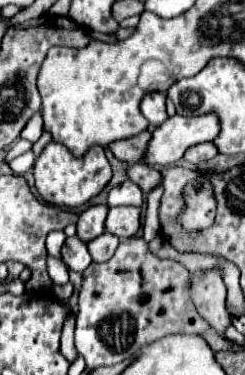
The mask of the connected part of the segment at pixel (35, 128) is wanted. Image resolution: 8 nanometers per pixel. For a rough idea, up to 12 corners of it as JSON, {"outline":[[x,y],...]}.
{"outline":[[42,113],[32,115],[20,137],[36,143],[44,125]]}

